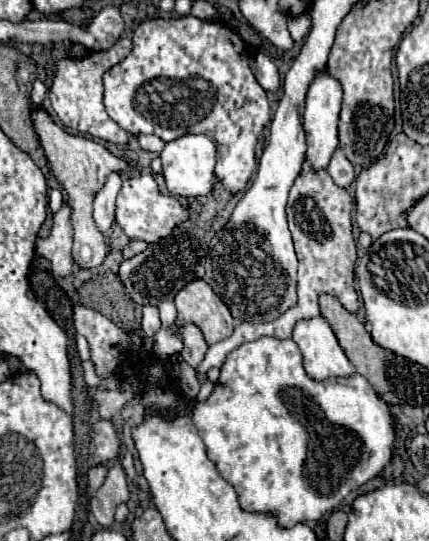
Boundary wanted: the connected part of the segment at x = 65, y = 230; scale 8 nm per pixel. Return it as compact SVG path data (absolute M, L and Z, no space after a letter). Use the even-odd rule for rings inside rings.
M63 203L63 209L53 217L53 227L49 237L37 239L37 255L43 255L51 261L53 277L67 277L73 271L71 259L71 243L73 243L73 227L69 225L69 205Z

